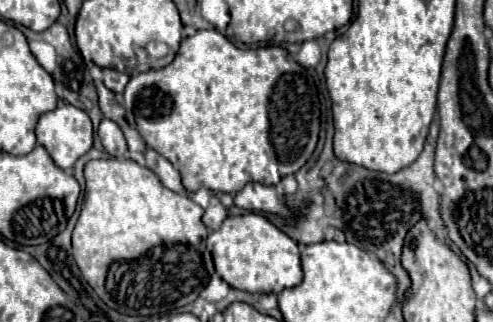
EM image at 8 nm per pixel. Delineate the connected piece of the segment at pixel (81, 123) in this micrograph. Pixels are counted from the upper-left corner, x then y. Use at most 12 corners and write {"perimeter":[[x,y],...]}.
{"perimeter":[[61,104],[37,122],[37,142],[63,170],[93,146],[91,118]]}

